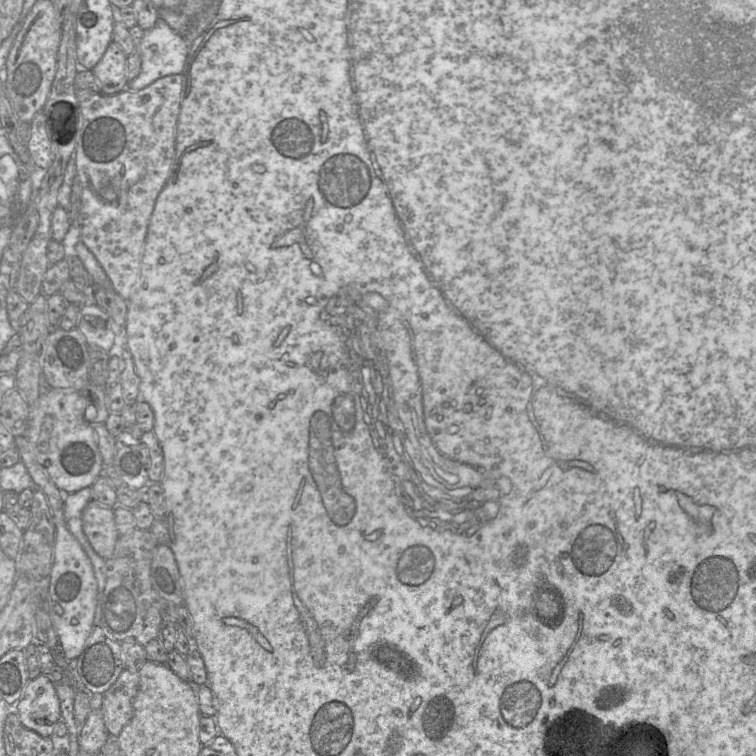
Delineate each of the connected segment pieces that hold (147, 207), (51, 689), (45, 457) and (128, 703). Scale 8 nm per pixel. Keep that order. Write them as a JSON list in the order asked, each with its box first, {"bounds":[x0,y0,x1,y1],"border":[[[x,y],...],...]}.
[{"bounds":[74,73,184,300],"border":[[[184,73],[157,79],[149,86],[114,95],[76,87],[80,130],[74,153],[81,183],[81,241],[104,269],[113,289],[125,300],[135,291],[152,212],[175,161]]]},{"bounds":[16,674,62,737],"border":[[[43,674],[30,679],[18,699],[16,714],[25,728],[38,733],[42,737],[51,737],[57,722],[62,719],[60,700],[55,689],[55,683]]]},{"bounds":[23,388,103,493],"border":[[[51,388],[31,406],[28,425],[23,433],[32,454],[52,482],[63,493],[92,487],[103,466],[92,424],[84,418],[85,400],[75,389]]]},{"bounds":[101,668,139,736],"border":[[[125,668],[101,696],[101,709],[109,734],[119,736],[133,716],[133,700],[139,689],[138,671]]]}]

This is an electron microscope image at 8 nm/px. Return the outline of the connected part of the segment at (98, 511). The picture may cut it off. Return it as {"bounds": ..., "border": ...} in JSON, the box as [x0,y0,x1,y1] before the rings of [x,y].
{"bounds":[82,499,119,559],"border":[[[91,499],[82,511],[82,530],[100,557],[108,559],[112,556],[119,538],[113,508]]]}

